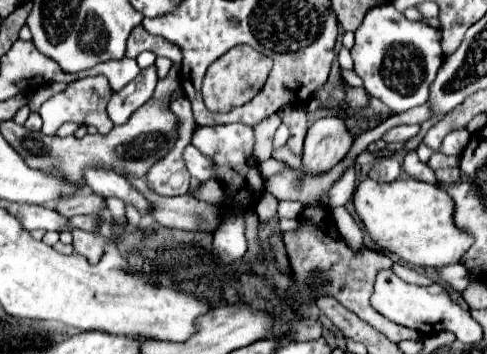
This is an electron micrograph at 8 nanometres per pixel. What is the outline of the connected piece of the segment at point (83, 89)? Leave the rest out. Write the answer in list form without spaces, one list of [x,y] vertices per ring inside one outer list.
[[[96,75],[96,77],[86,77],[86,79],[78,79],[74,83],[70,83],[62,93],[52,95],[42,107],[40,107],[40,117],[44,121],[42,125],[42,133],[44,135],[54,135],[56,129],[66,123],[66,121],[76,121],[76,123],[84,123],[84,125],[94,125],[102,135],[106,135],[114,123],[110,121],[108,113],[106,113],[106,105],[110,101],[110,97],[114,95],[114,91],[110,89],[110,83],[106,81],[106,77]]]

